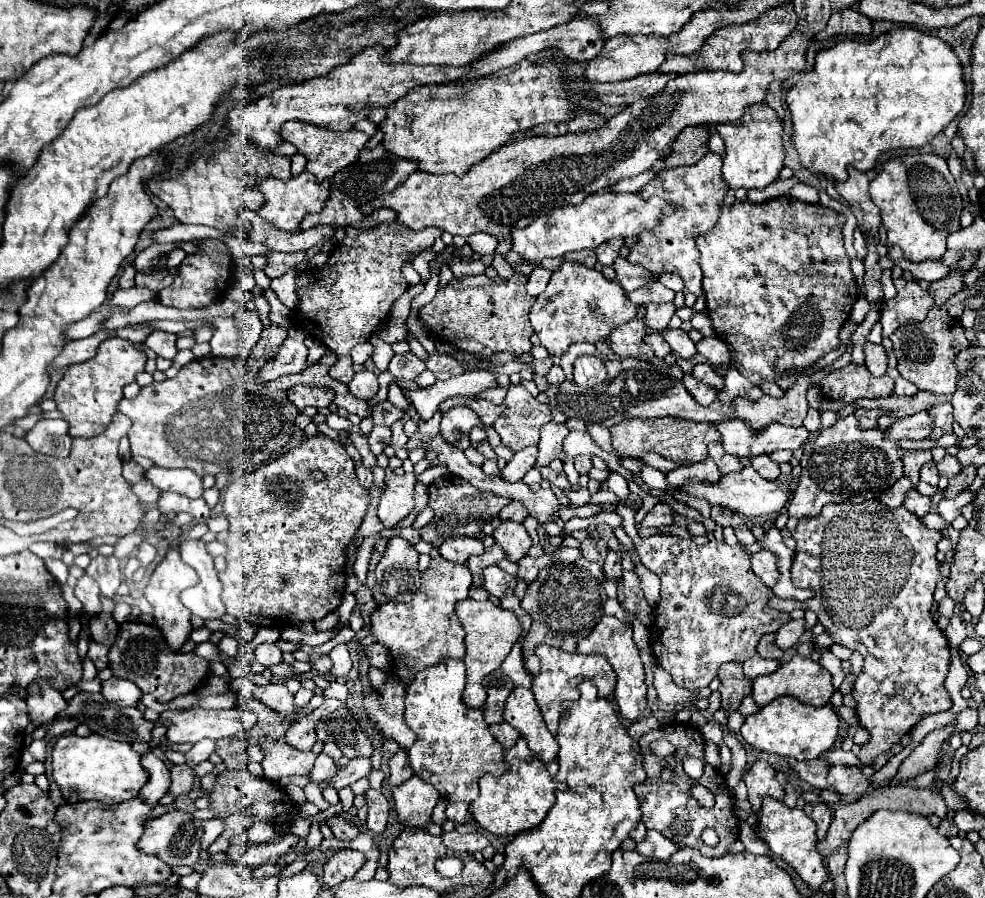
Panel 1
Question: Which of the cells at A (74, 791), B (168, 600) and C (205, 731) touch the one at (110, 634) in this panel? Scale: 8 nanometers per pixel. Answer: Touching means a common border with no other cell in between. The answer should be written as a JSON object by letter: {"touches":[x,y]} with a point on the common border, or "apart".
{"A":"apart","B":"apart","C":"apart"}

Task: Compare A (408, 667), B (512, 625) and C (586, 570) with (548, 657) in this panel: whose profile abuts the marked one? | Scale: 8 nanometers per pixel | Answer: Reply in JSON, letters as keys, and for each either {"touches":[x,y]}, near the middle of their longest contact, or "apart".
{"A":"apart","B":"apart","C":{"touches":[549,646]}}

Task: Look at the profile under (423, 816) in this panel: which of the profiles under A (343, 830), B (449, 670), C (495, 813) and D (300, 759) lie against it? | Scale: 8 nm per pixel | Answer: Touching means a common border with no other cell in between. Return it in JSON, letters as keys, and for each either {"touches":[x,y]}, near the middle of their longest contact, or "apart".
{"A":"apart","B":{"touches":[429,784]},"C":"apart","D":"apart"}

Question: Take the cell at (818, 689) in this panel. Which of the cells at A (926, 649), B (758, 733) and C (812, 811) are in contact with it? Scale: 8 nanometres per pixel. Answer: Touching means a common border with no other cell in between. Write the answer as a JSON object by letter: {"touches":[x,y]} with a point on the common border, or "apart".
{"A":"apart","B":{"touches":[797,698]},"C":"apart"}

